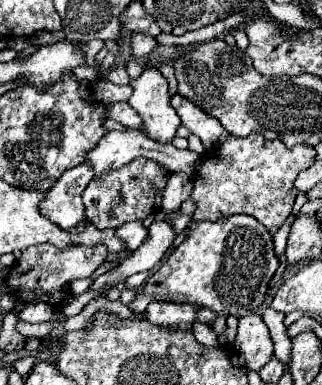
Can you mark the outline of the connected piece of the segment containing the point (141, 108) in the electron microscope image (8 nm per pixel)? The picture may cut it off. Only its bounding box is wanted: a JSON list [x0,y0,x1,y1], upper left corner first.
[128,67,180,143]

